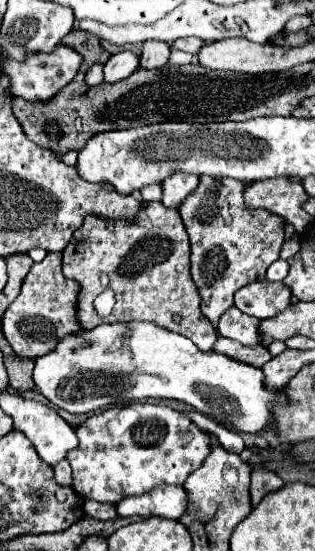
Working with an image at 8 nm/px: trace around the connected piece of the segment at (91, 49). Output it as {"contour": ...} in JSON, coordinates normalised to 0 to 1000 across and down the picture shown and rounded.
{"contour":[[[232,53],[206,74],[194,74],[200,82],[213,85],[232,85],[244,89],[257,100],[263,100],[263,118],[257,118],[257,129],[276,129],[289,118],[302,114],[340,114],[346,111],[346,96],[321,85],[314,71],[276,56],[251,56],[251,53]]]}

